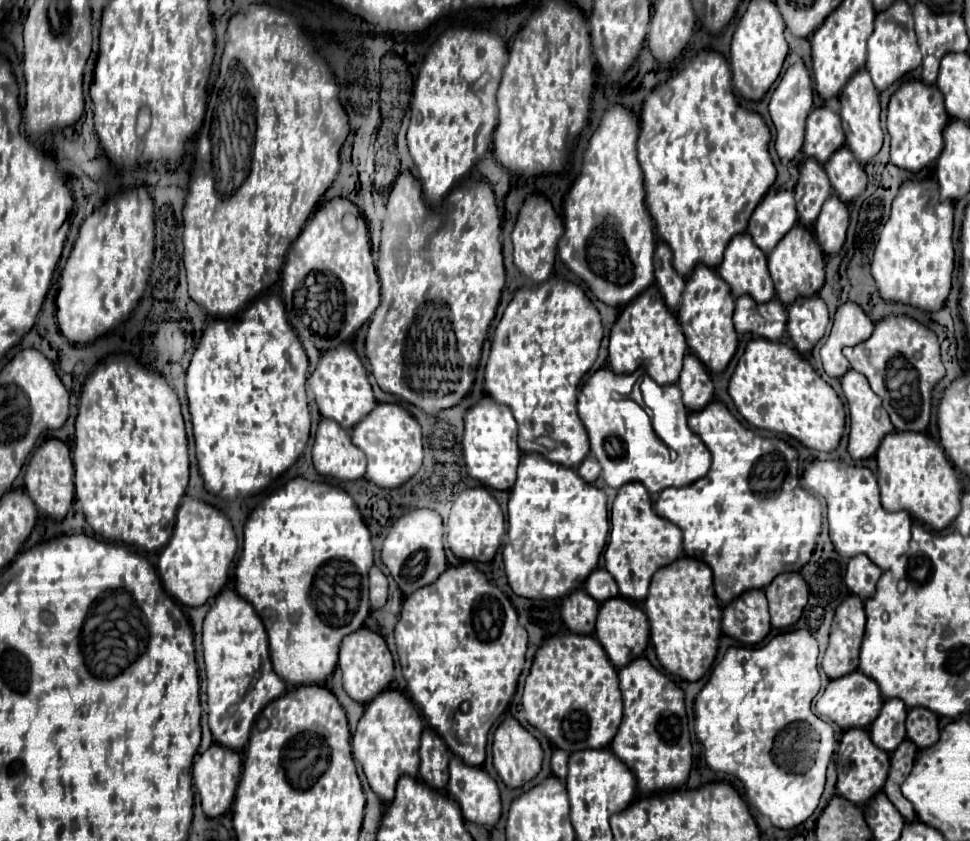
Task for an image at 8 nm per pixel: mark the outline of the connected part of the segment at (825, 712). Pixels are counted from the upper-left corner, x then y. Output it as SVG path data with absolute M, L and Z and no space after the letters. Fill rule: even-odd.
M856 670L846 676L830 680L824 694L816 700L816 710L822 718L836 722L842 730L848 730L848 728L868 728L876 720L882 704L884 698L880 696L878 684L870 676L864 676L860 670Z

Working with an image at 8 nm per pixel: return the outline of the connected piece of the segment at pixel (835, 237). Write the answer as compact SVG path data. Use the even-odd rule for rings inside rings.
M836 194L828 196L814 224L816 240L826 254L840 252L846 238L846 230L848 230L848 216L850 214L846 204L840 204L840 200L836 200Z

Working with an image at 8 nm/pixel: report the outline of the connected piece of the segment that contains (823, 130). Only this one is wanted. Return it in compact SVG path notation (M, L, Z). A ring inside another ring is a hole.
M826 106L814 108L806 122L806 140L802 152L824 164L840 146L844 146L840 114L832 112Z

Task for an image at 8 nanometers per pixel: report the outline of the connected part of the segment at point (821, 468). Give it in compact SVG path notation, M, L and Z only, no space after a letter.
M818 460L802 474L802 482L808 490L824 496L828 504L830 540L842 556L866 554L882 570L890 570L892 562L908 550L912 518L904 510L890 514L880 506L878 482L868 468L844 466L836 460Z

